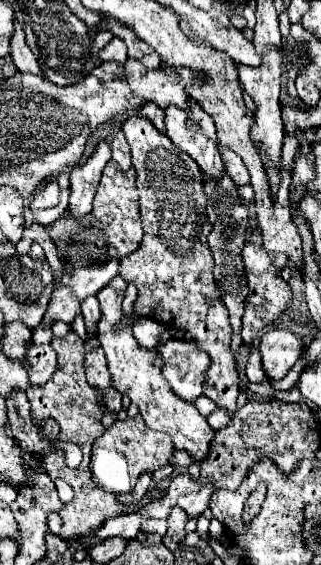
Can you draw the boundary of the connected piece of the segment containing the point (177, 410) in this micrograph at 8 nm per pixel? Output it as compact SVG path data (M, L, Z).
M115 276L111 280L111 284L107 284L103 290L99 290L97 298L99 298L99 304L101 304L101 320L99 320L99 342L101 342L101 348L105 350L105 356L107 356L107 362L109 362L109 370L113 374L113 386L127 394L131 398L131 402L135 402L139 406L139 412L145 420L145 424L153 430L159 430L159 432L165 432L171 436L173 440L173 446L179 450L187 450L195 462L201 462L207 452L209 452L209 446L211 446L211 440L213 440L213 430L209 428L207 424L207 418L203 418L199 414L199 410L185 402L185 400L179 400L167 380L163 378L163 360L159 358L159 352L157 350L151 350L151 348L143 348L137 338L133 336L131 328L129 326L115 326L115 322L121 322L123 320L123 308L121 308L121 302L123 302L123 294L127 290L127 284L121 276Z

